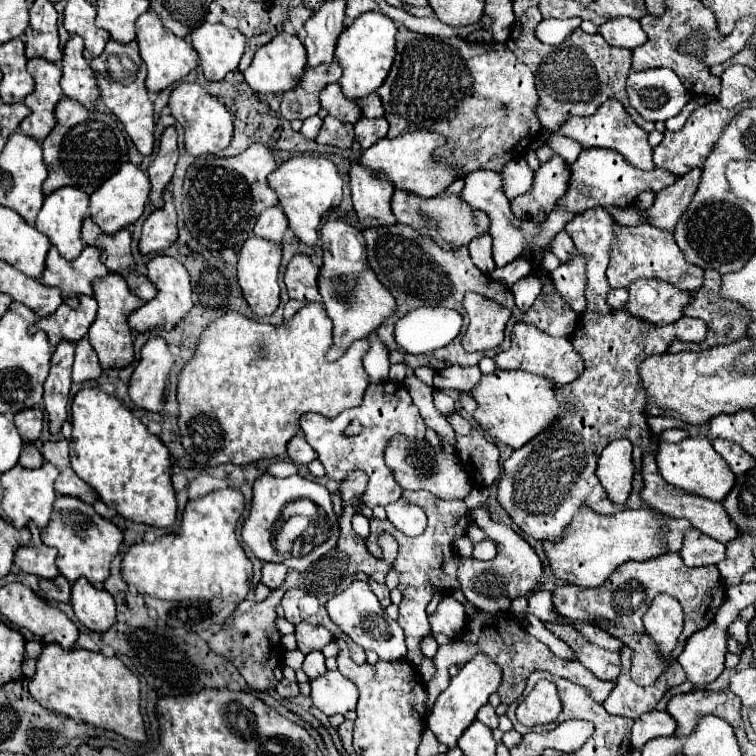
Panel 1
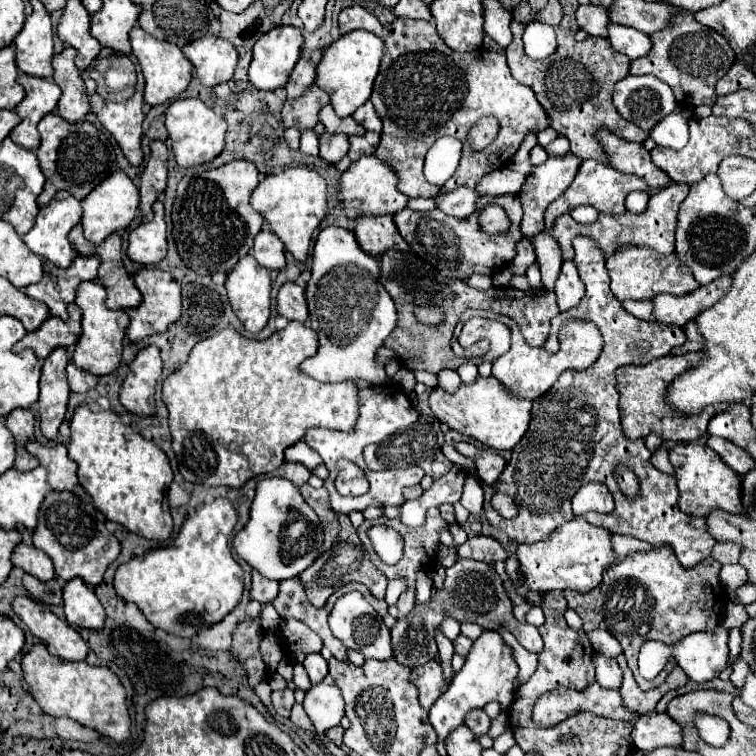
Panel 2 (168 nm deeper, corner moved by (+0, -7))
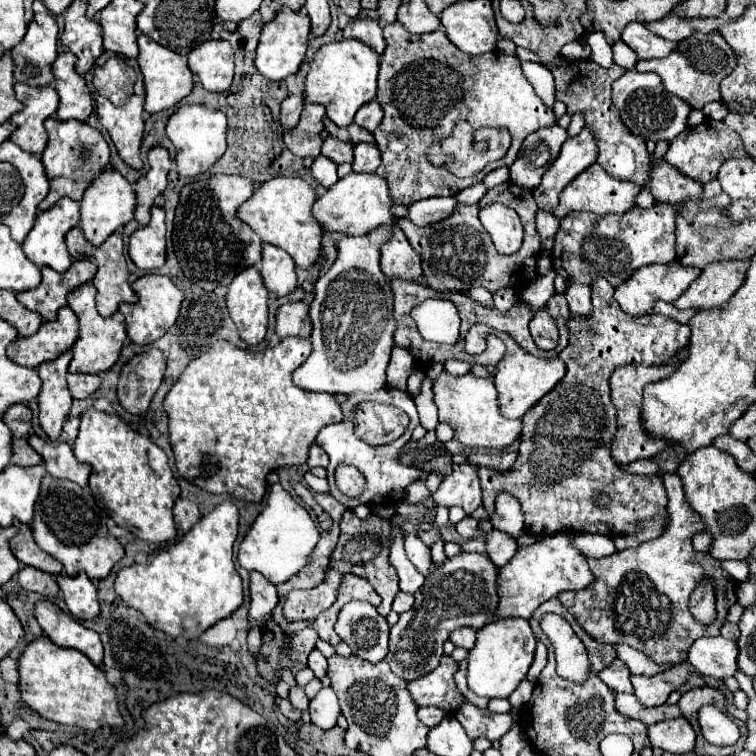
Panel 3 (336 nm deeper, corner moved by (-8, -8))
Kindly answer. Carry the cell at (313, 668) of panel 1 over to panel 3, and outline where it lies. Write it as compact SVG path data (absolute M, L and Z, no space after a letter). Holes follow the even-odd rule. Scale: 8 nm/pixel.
M313 650L309 654L309 668L315 672L317 678L323 678L327 672L327 658L319 650Z

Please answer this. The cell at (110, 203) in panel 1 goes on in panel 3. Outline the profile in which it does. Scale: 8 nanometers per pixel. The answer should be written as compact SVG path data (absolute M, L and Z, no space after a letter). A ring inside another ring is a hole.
M105 170L101 172L85 190L79 210L81 210L81 220L79 228L85 234L85 238L93 246L101 246L107 236L111 236L115 230L119 230L123 224L127 224L133 218L133 208L135 208L135 190L133 186L117 172L117 170Z

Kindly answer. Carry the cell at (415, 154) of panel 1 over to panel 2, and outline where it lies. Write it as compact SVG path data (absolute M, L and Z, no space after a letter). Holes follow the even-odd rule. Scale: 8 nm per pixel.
M365 155L365 157L357 159L355 163L351 163L351 167L341 177L339 197L345 203L345 215L349 219L355 219L361 213L375 213L375 215L389 213L389 215L393 215L393 213L405 209L407 201L409 201L409 197L397 189L395 169L387 161L379 159L377 155L369 155L369 157Z

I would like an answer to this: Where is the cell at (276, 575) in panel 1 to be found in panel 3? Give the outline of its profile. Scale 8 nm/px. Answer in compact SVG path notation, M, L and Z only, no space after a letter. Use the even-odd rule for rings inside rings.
M251 572L249 596L251 596L249 616L255 620L269 616L277 604L277 588L273 584L269 584L269 580L265 580L259 572Z

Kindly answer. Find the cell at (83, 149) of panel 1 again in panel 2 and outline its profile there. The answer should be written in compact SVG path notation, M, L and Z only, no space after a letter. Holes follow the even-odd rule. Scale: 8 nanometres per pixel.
M49 113L39 123L41 147L37 149L37 157L45 175L45 189L37 197L37 203L47 205L57 191L69 191L75 199L85 199L101 181L105 181L115 169L115 149L107 133L99 131L89 121L67 123L61 115Z

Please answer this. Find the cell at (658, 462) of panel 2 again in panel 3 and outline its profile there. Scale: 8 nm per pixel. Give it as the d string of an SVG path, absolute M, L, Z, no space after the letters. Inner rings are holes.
M663 474L663 484L667 490L667 512L669 522L665 532L651 542L641 544L641 548L629 548L625 552L615 552L607 558L589 558L589 568L595 576L595 582L589 584L583 590L577 592L561 592L557 598L559 602L575 616L579 626L593 636L595 640L603 644L627 644L639 652L645 652L651 660L657 664L681 664L687 660L689 646L701 638L701 636L719 636L719 630L727 618L729 608L737 602L737 580L731 580L731 576L721 568L721 562L709 556L709 552L697 552L693 548L693 536L701 530L705 530L705 524L701 516L693 510L689 510L689 504L683 494L683 484L677 474ZM703 576L713 576L715 580L715 596L717 596L717 620L713 624L699 624L689 612L689 596L693 588L699 584Z

